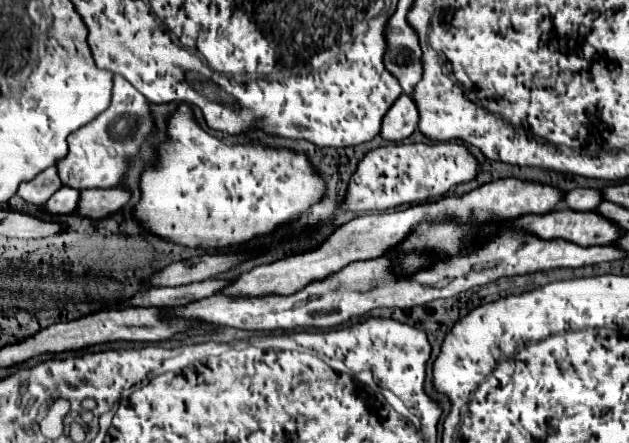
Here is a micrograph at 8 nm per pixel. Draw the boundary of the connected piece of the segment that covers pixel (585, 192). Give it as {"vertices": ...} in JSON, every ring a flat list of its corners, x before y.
{"vertices":[[574,189,574,191,568,191,568,197,564,197,566,207,580,209,580,211,596,209,602,201,604,201,604,195,600,189]]}

